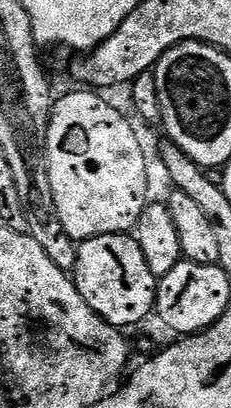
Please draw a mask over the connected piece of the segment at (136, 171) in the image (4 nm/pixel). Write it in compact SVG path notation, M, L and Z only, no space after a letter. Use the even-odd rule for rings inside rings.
M91 89L76 90L73 94L64 94L55 99L52 103L52 115L50 116L50 128L46 136L46 160L50 172L50 192L54 192L54 208L58 208L58 220L62 220L64 233L70 235L73 242L79 244L88 238L102 236L103 234L127 234L135 231L138 220L142 216L144 207L149 205L148 198L148 158L144 155L144 146L136 135L134 127L128 123L128 118L120 110L115 110L104 98L99 98L99 93Z

